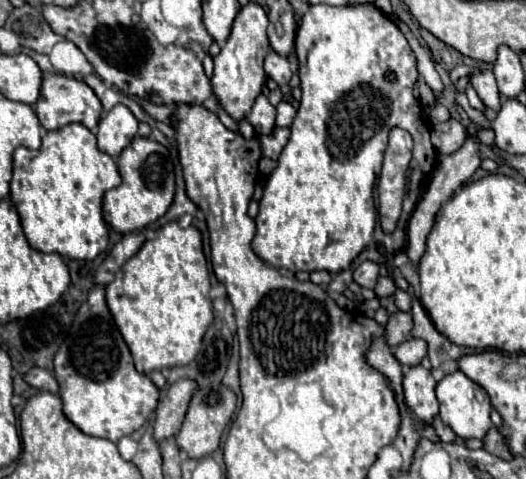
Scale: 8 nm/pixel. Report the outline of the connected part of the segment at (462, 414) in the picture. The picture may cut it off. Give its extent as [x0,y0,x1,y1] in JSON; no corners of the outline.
[436,370,492,440]

